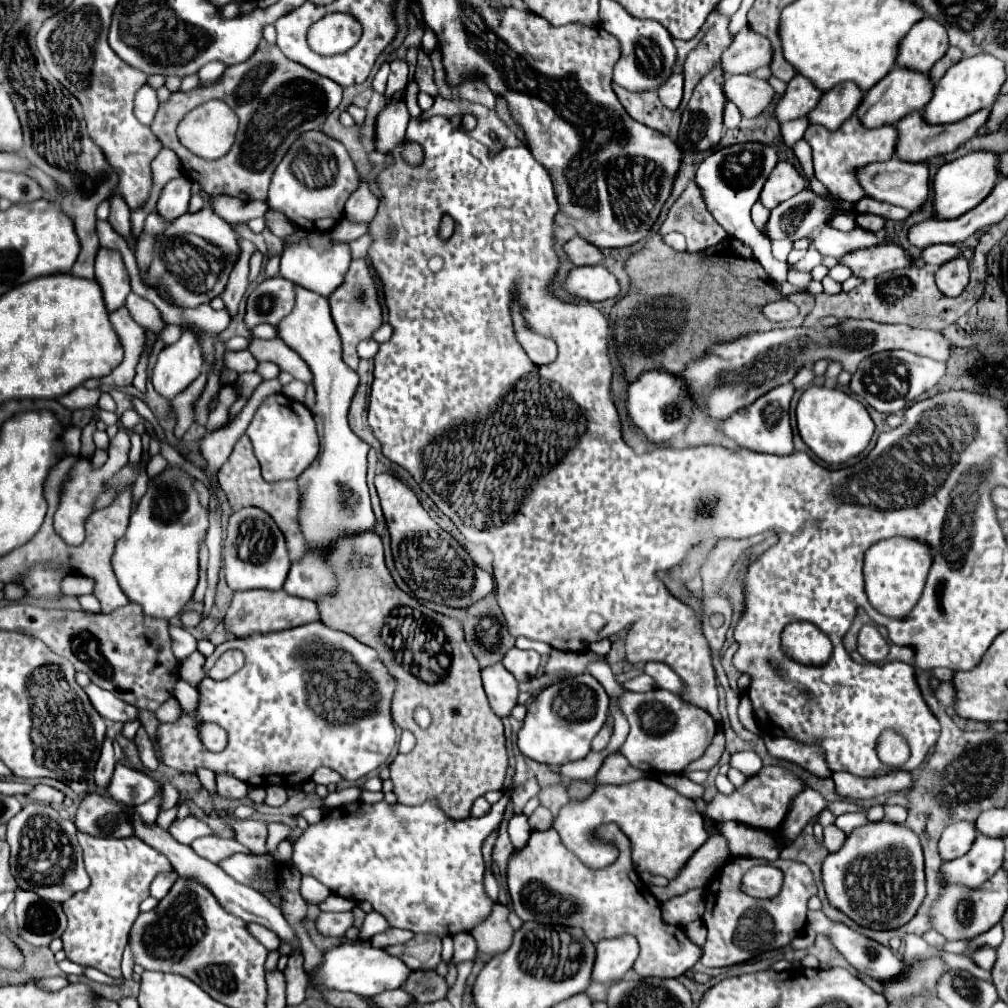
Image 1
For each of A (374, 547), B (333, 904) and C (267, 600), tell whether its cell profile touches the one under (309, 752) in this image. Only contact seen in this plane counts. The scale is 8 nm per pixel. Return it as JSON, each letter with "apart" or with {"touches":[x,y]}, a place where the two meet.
{"A":{"touches":[378,658]},"B":"apart","C":{"touches":[277,630]}}

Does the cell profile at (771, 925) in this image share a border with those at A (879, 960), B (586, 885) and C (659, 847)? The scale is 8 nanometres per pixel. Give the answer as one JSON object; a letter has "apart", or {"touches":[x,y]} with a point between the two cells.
{"A":{"touches":[806,918]},"B":{"touches":[701,953]},"C":"apart"}

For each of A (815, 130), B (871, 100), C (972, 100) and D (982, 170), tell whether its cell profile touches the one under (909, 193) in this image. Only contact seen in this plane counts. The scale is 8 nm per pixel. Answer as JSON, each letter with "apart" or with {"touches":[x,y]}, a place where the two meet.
{"A":{"touches":[865,166]},"B":"apart","C":"apart","D":{"touches":[930,190]}}

